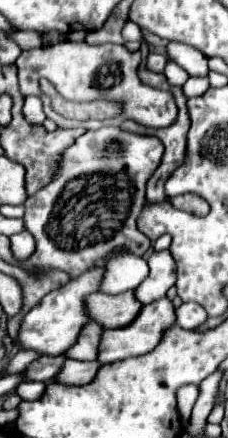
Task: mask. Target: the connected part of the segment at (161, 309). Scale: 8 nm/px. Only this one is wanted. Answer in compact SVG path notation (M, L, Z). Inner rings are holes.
M168 297L154 301L150 305L146 305L140 315L122 329L106 329L102 335L102 343L100 343L100 353L98 353L98 361L100 363L114 363L114 361L122 361L128 357L136 357L136 355L144 355L146 351L152 351L160 341L162 341L162 331L166 327L172 327L176 323L176 315L174 315L174 305Z

